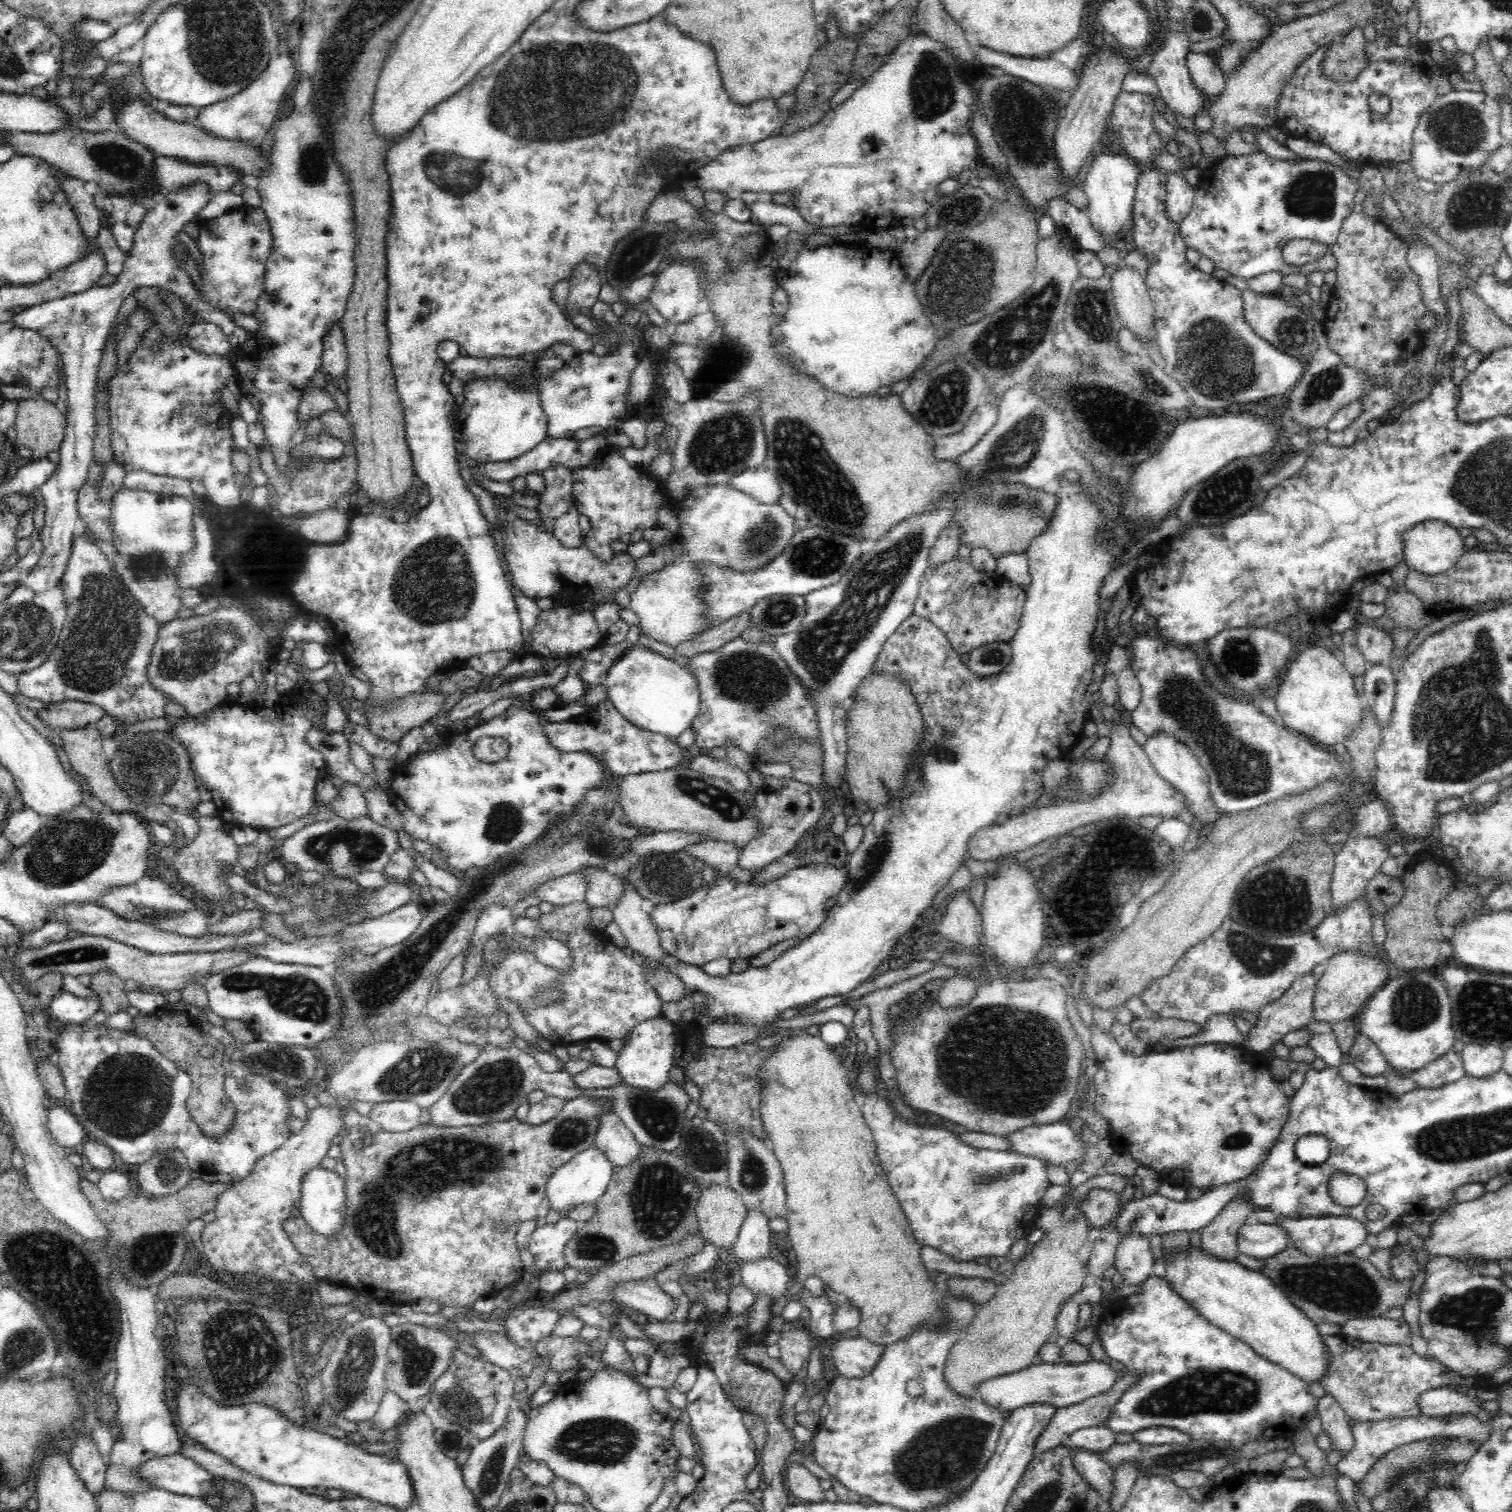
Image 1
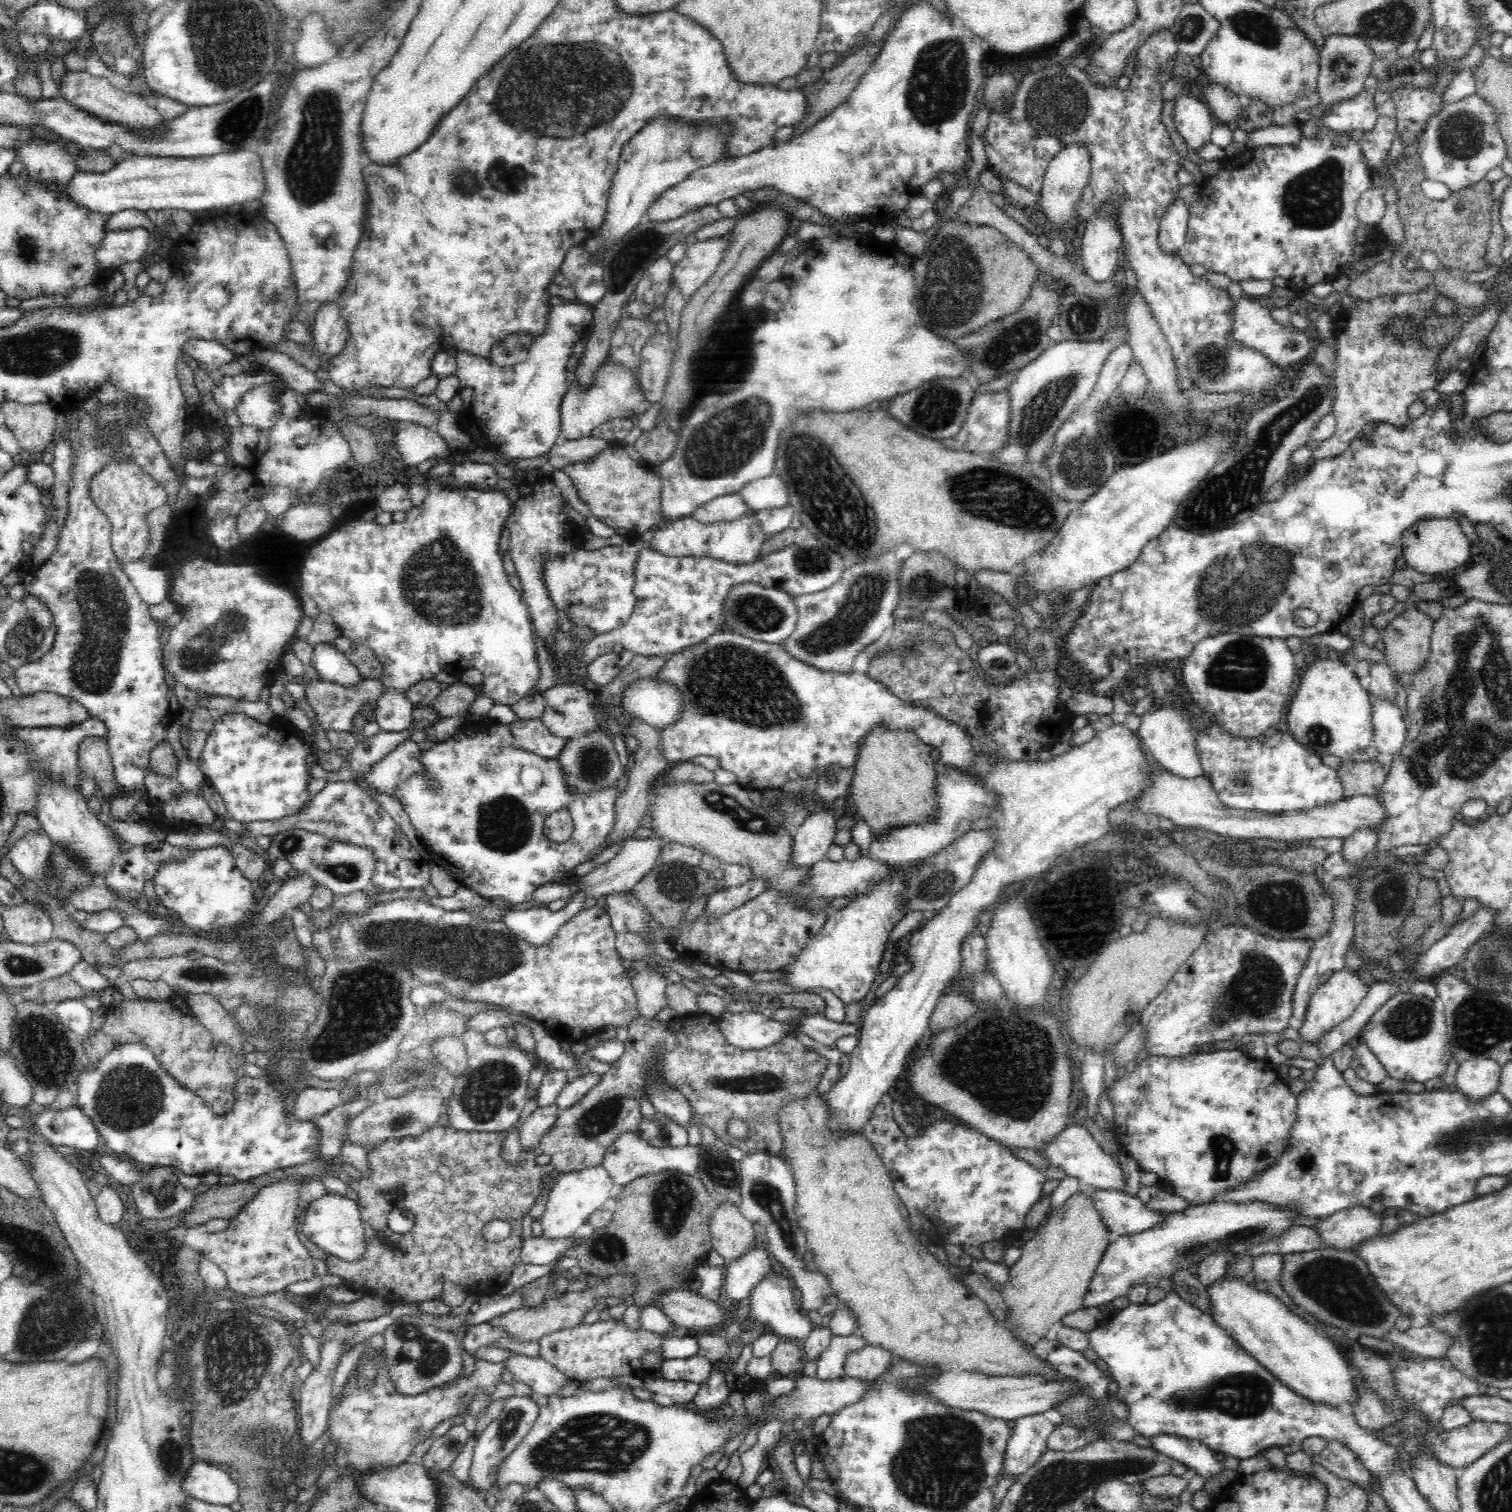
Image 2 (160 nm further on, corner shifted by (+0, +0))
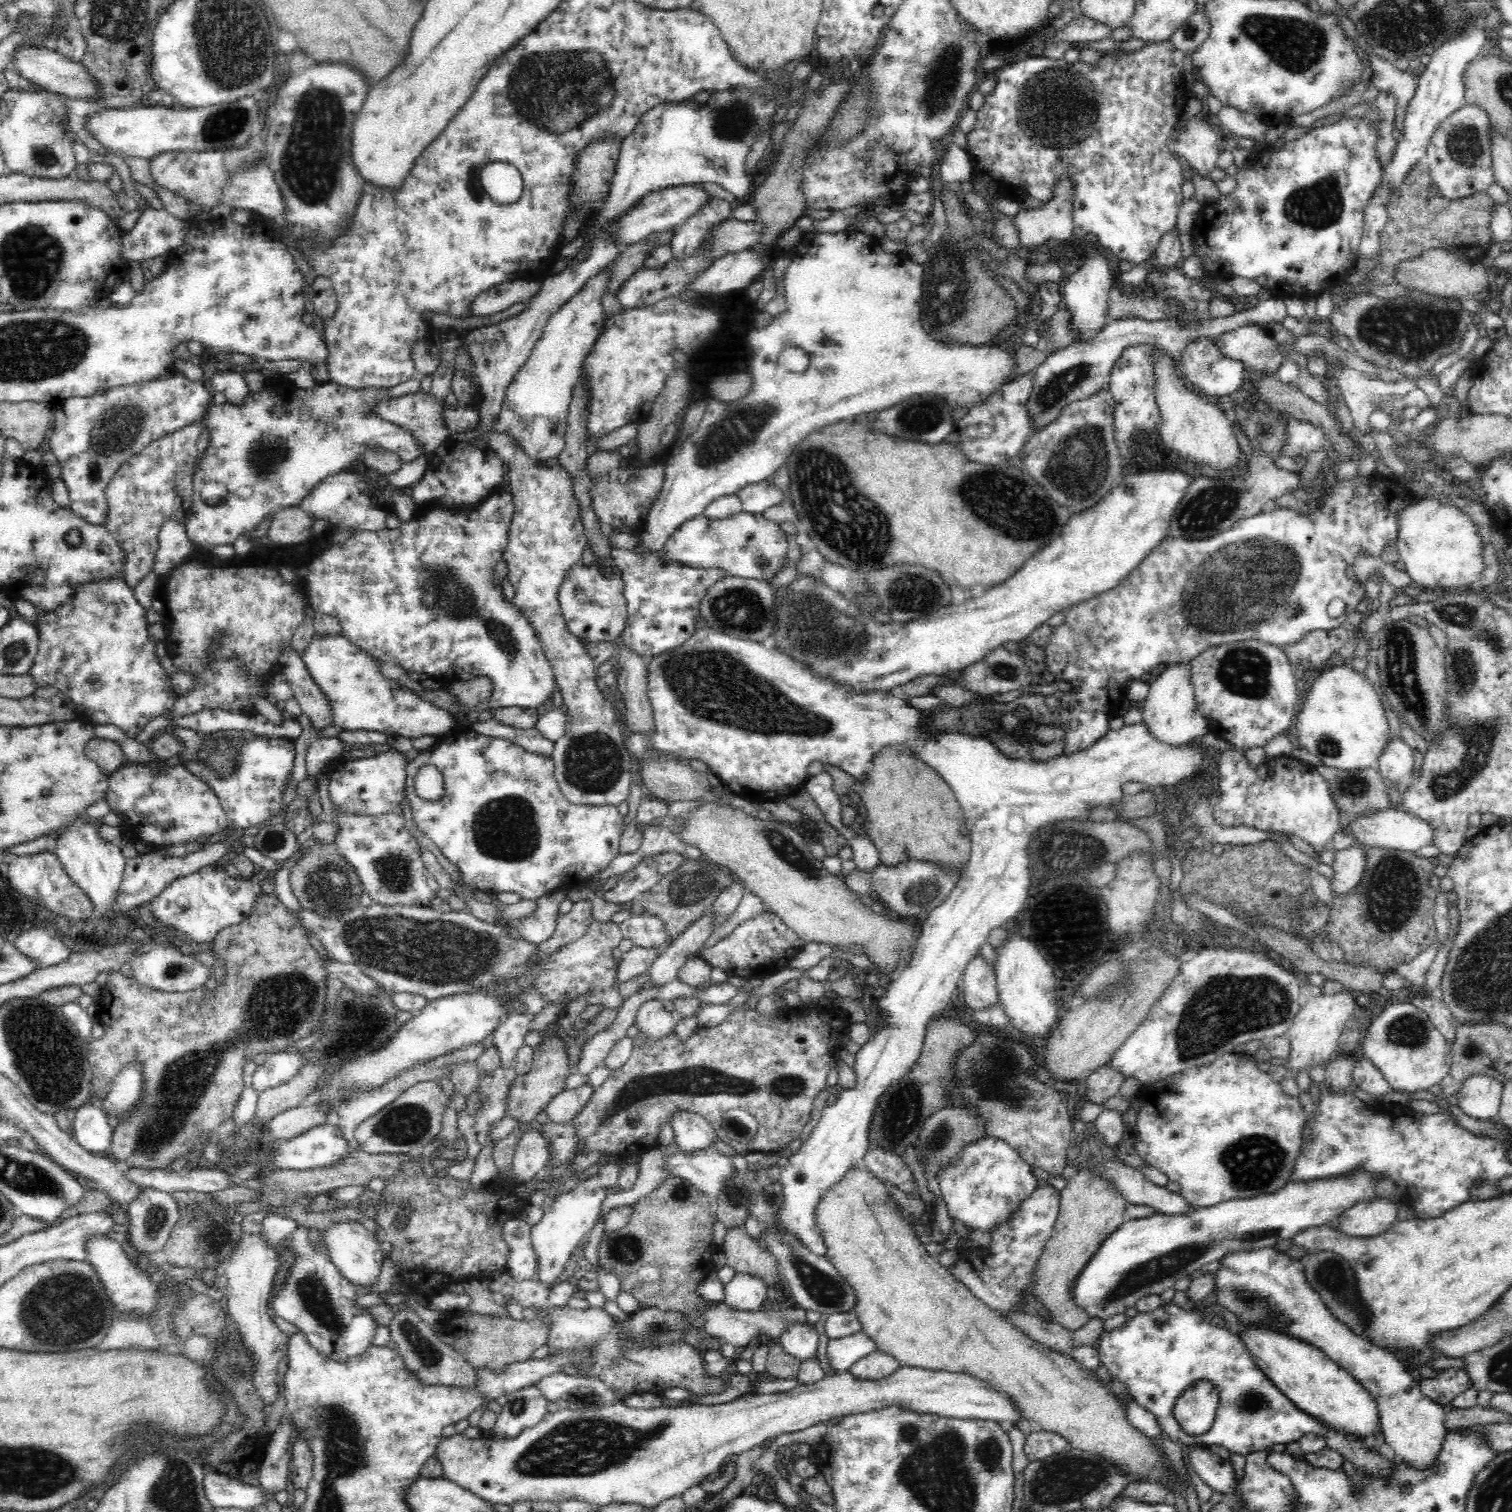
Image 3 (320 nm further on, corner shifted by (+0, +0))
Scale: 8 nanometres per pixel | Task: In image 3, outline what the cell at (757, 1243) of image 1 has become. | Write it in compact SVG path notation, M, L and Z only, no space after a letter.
M736 1273L732 1280L725 1284L724 1300L722 1302L726 1303L734 1311L754 1312L758 1311L762 1306L762 1302L766 1300L766 1292L767 1288L762 1279L748 1274Z

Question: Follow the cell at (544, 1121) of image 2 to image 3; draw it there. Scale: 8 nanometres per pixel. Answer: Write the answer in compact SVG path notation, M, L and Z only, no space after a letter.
M538 1130L526 1131L516 1146L511 1165L512 1177L518 1184L530 1184L546 1165L549 1148Z

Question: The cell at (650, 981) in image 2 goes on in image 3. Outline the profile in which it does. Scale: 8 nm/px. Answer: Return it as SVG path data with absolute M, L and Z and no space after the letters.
M658 999L647 1000L638 1009L635 1024L648 1039L665 1039L675 1032L678 1017L673 1012L666 1011L662 1006L662 1001Z

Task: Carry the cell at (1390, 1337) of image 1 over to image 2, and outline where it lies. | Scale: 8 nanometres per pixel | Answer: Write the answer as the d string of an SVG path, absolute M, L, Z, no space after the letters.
M1430 1324L1416 1328L1413 1325L1404 1332L1395 1327L1389 1330L1385 1339L1408 1352L1420 1355L1422 1358L1447 1358L1446 1352L1453 1343L1451 1334L1439 1332Z

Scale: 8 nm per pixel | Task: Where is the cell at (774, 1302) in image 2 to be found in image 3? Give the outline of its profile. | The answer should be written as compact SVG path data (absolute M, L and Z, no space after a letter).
M794 1323L781 1334L778 1346L787 1355L793 1356L799 1362L814 1362L818 1360L818 1332L814 1327L804 1323Z

